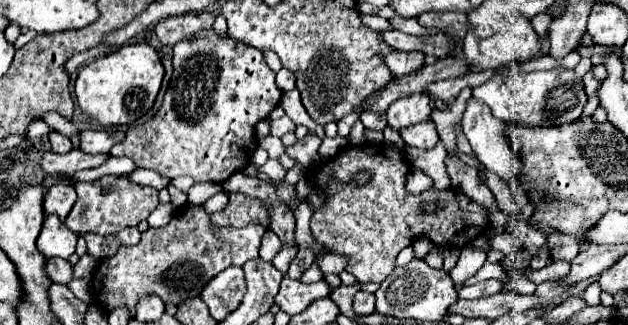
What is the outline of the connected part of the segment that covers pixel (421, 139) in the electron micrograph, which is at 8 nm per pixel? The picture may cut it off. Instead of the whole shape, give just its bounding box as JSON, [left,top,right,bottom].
[400,121,438,147]

